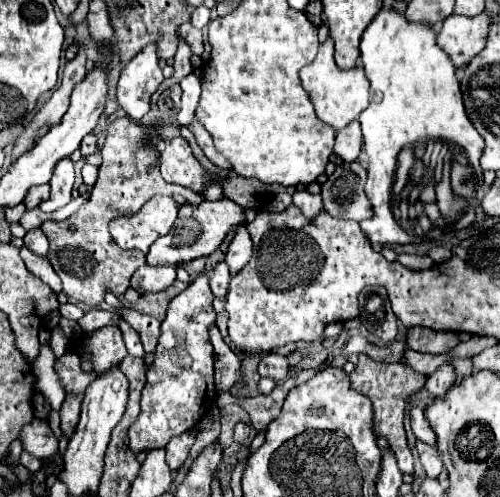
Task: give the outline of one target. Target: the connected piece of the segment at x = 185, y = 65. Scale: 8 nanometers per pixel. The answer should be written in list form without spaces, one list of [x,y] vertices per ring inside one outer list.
[[[177,28],[177,38],[179,38],[179,48],[177,48],[177,54],[175,54],[175,64],[173,64],[175,74],[161,83],[157,91],[151,97],[151,105],[155,105],[157,103],[163,90],[170,88],[173,84],[180,83],[181,80],[183,80],[183,76],[187,76],[189,72],[193,72],[193,66],[191,66],[191,54],[193,54],[193,52],[191,52],[189,44],[183,40],[183,36],[181,36],[181,30],[179,30],[179,28]]]

